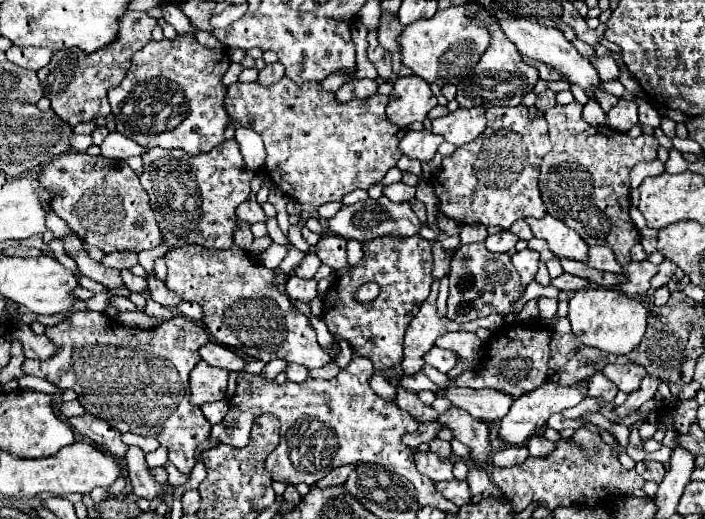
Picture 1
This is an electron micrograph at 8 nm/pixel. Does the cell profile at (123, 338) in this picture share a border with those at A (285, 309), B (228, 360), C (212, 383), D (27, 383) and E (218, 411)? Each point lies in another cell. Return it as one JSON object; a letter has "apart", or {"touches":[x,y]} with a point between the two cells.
{"A":{"touches":[206,330]},"B":{"touches":[201,346]},"C":{"touches":[189,385]},"D":{"touches":[45,379]},"E":{"touches":[204,416]}}

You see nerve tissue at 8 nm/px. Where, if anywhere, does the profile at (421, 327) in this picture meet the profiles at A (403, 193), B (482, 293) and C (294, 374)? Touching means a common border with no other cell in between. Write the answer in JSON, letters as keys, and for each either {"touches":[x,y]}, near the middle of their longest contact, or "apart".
{"A":"apart","B":{"touches":[453,320]},"C":"apart"}

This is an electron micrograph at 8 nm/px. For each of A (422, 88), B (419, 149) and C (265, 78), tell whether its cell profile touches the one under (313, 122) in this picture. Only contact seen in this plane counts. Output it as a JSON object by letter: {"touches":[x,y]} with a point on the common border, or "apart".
{"A":{"touches":[387,118]},"B":{"touches":[400,147]},"C":{"touches":[271,84]}}

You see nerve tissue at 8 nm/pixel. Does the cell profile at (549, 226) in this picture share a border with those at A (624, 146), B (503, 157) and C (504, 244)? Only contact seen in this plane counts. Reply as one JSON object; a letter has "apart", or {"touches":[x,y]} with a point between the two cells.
{"A":{"touches":[569,227]},"B":{"touches":[536,218]},"C":"apart"}

